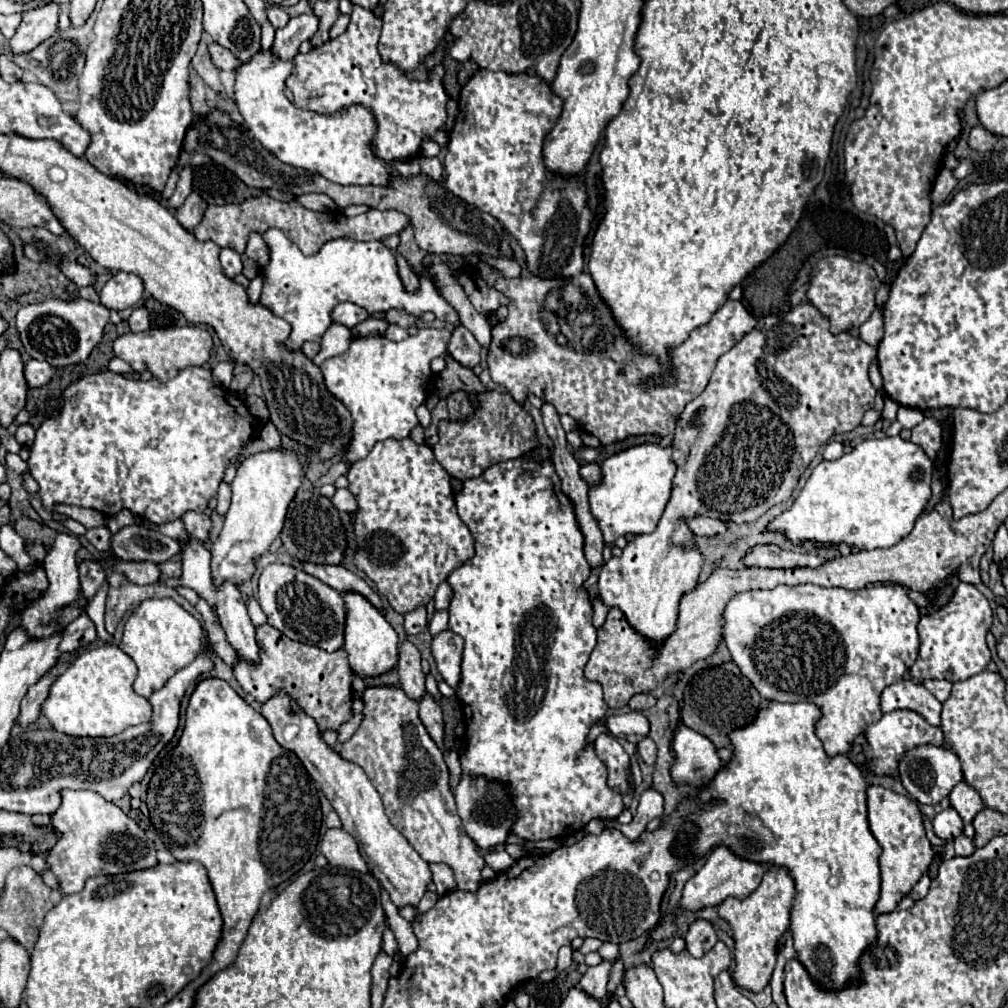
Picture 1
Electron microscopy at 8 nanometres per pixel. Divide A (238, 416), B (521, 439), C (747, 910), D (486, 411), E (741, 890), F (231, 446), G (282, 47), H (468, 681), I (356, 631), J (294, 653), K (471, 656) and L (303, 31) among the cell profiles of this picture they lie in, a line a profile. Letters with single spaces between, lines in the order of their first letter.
A F
B D
C
E
G L
H K
I
J

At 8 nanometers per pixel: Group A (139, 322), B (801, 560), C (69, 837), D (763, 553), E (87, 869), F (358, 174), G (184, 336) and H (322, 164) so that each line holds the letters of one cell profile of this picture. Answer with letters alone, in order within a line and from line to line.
A
B D
C E
F H
G

